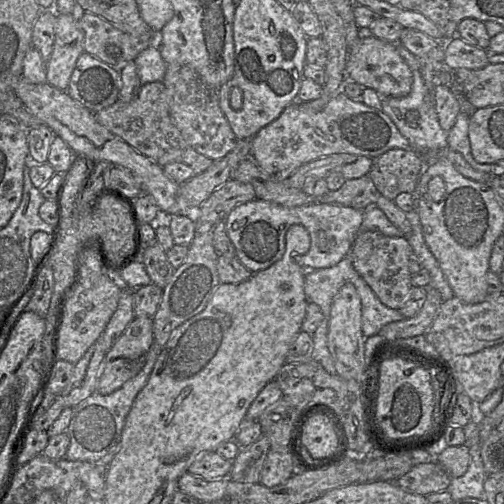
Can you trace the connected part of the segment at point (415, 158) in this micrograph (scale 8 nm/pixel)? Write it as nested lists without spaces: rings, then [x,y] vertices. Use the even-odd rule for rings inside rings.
[[[390,149],[373,159],[369,176],[383,197],[394,201],[400,193],[413,194],[416,190],[423,164],[423,157],[416,151]]]

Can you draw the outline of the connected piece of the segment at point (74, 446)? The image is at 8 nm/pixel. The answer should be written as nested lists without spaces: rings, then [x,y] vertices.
[[[153,343],[147,354],[146,362],[137,375],[114,392],[107,395],[95,392],[72,408],[72,418],[66,430],[70,438],[70,445],[65,455],[66,459],[98,463],[111,447],[120,441],[126,417],[137,394],[146,385],[161,350],[161,347],[154,347]]]

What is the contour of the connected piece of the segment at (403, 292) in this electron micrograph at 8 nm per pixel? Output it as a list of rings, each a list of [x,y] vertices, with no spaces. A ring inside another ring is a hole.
[[[361,231],[351,248],[352,265],[357,273],[369,285],[382,304],[399,310],[412,289],[409,261],[412,249],[407,237],[388,237],[377,231]]]

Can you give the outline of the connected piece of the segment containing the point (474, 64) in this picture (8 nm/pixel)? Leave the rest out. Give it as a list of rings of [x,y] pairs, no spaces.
[[[459,36],[449,39],[444,46],[444,66],[450,71],[457,69],[481,69],[489,64],[489,52],[469,44]]]

